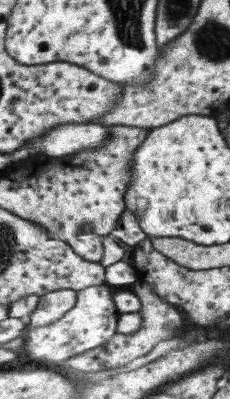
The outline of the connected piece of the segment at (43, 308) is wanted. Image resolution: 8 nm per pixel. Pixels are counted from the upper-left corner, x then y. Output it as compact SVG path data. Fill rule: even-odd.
M70 288L43 295L28 322L34 328L57 323L76 305L77 299L78 292Z

